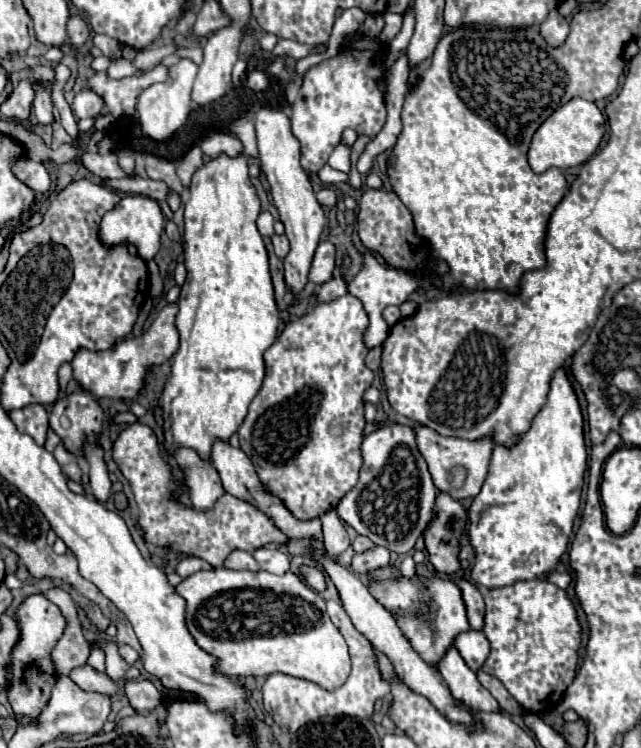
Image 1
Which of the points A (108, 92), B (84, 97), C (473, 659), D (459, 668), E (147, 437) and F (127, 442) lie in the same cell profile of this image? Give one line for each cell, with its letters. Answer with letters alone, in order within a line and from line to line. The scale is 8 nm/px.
A
B
C
D
E F

